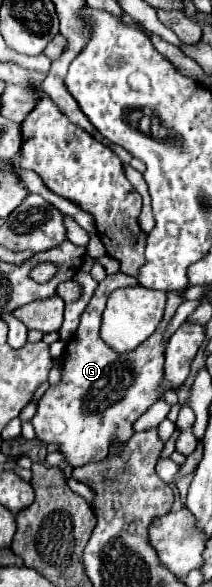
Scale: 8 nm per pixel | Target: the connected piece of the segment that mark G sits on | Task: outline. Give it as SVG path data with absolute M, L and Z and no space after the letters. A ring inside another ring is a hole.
M113 273L99 283L93 299L81 315L77 331L67 341L61 381L45 391L37 405L37 413L31 419L37 437L45 443L59 445L59 451L65 455L65 461L73 469L103 461L109 455L109 445L113 441L125 443L133 435L131 427L139 415L143 415L159 399L159 383L163 377L165 361L161 333L183 299L175 291L167 293L169 299L161 327L141 347L119 355L99 337L101 313L105 309L107 297L119 287L137 287L137 279L125 273Z

